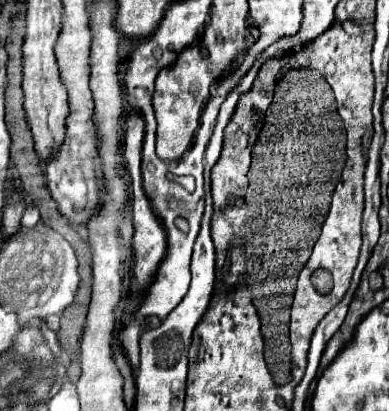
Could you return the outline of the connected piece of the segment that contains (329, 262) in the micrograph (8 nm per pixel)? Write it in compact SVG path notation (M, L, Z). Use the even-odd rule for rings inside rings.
M346 161L346 167L342 171L342 179L336 185L336 191L332 195L332 205L330 205L330 213L324 221L322 233L314 245L314 251L308 259L308 263L304 265L304 271L314 271L318 267L324 267L332 273L334 277L334 289L328 293L328 307L334 307L340 303L340 299L344 297L344 293L348 291L350 279L352 279L352 271L356 267L356 259L358 259L358 251L360 251L360 223L362 223L362 209L364 209L364 163L356 163L356 161Z

